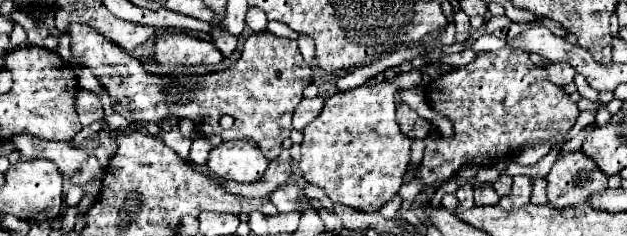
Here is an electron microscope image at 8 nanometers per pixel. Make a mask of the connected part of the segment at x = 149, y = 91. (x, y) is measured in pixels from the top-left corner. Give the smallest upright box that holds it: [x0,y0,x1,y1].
[67,23,313,159]

